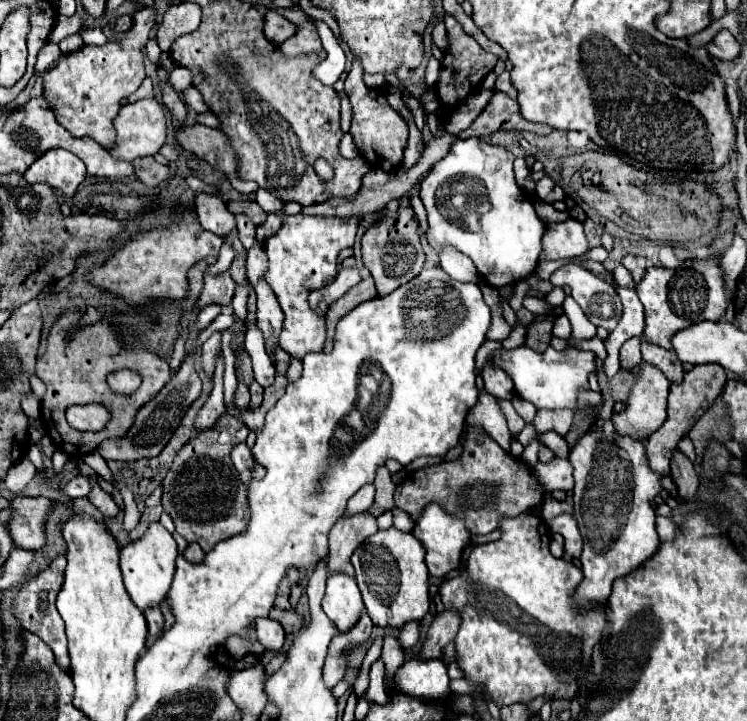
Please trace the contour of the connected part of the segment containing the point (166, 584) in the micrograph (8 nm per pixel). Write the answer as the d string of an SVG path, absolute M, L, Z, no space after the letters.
M153 523L139 541L121 549L121 571L123 571L125 589L131 597L131 601L141 611L145 607L159 605L161 599L165 599L165 595L169 593L177 555L179 555L177 553L177 543L161 523Z

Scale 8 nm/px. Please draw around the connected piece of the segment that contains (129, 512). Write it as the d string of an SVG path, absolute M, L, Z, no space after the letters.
M119 481L117 484L124 501L124 529L127 532L132 531L139 523L141 513L137 509L132 491L125 483Z

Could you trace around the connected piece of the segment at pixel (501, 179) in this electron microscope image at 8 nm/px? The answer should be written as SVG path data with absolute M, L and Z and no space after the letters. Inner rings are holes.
M479 137L457 139L445 159L433 165L433 169L421 181L421 199L427 209L427 241L439 251L439 247L453 245L457 251L465 253L483 275L483 279L493 287L503 287L529 277L541 253L541 237L545 233L545 223L537 217L533 203L517 187L513 175L515 155L501 145L491 145ZM469 217L479 219L479 229L469 227Z

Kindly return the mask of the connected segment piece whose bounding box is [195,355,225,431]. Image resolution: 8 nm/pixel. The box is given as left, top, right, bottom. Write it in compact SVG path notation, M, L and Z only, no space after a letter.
M220 355L217 359L217 365L215 365L213 393L211 393L211 397L207 399L207 403L203 405L203 409L201 409L199 415L197 415L195 431L201 431L201 429L205 429L205 427L211 427L211 425L217 421L217 417L221 415L221 413L217 413L219 403L223 403L223 409L225 409L225 401L223 401L223 374L224 359L223 356Z

